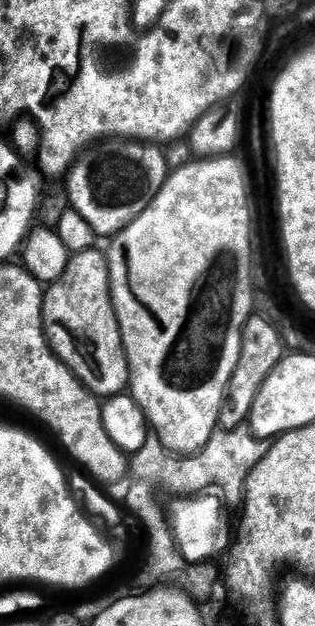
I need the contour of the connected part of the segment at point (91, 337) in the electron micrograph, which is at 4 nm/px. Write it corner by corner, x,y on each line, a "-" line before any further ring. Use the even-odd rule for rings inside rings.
99,249
72,254
65,273
43,292
47,344
65,366
97,397
122,395
131,382
121,325
111,300
107,256

